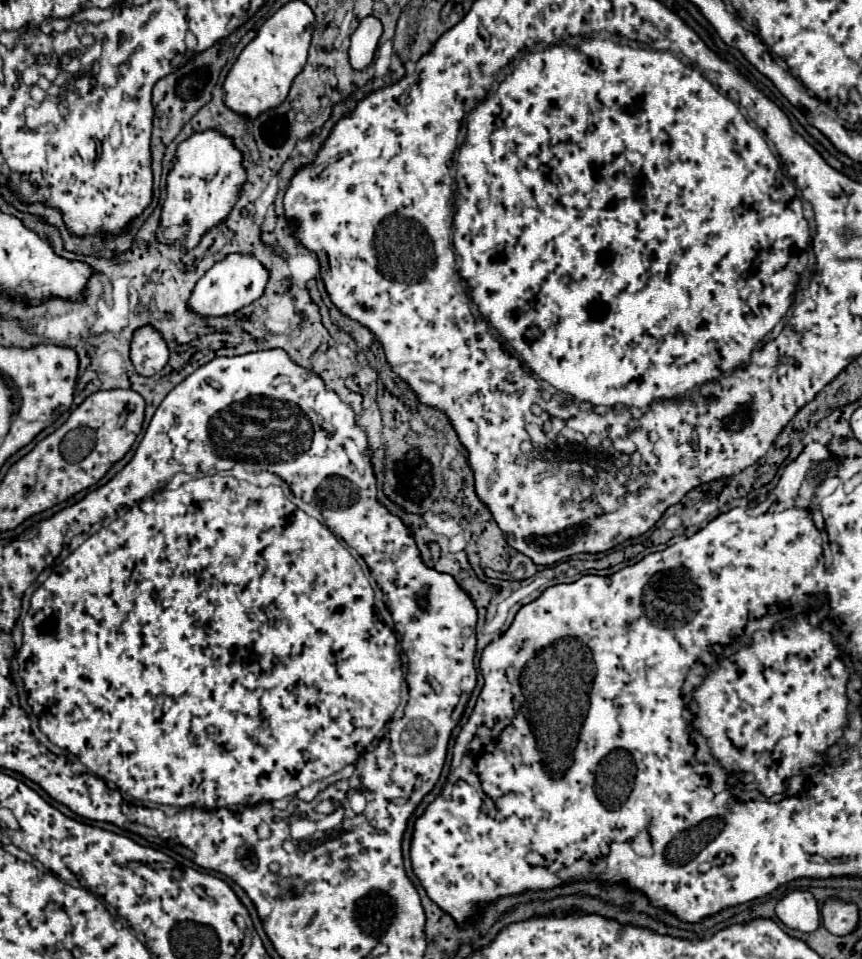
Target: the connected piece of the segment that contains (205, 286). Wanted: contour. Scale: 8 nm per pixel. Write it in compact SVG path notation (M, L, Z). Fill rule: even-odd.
M227 254L223 260L215 262L207 274L197 282L189 306L197 314L205 316L221 316L221 314L231 314L253 300L261 298L265 292L265 286L269 282L269 270L259 262L257 256L253 254Z

